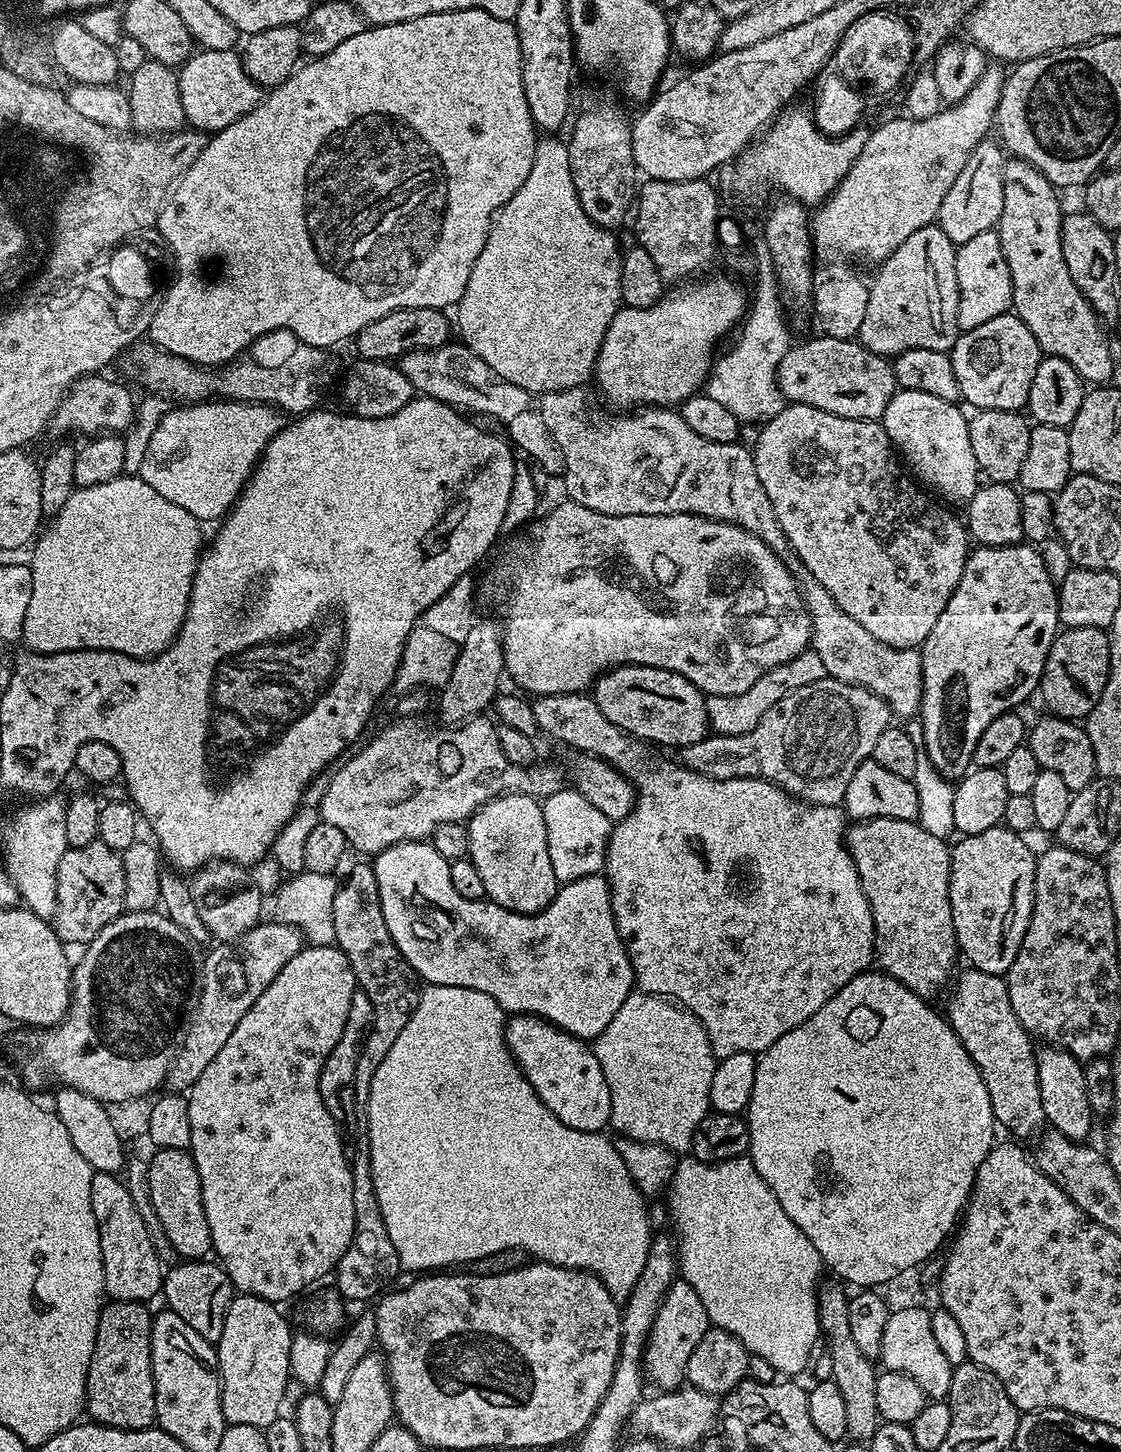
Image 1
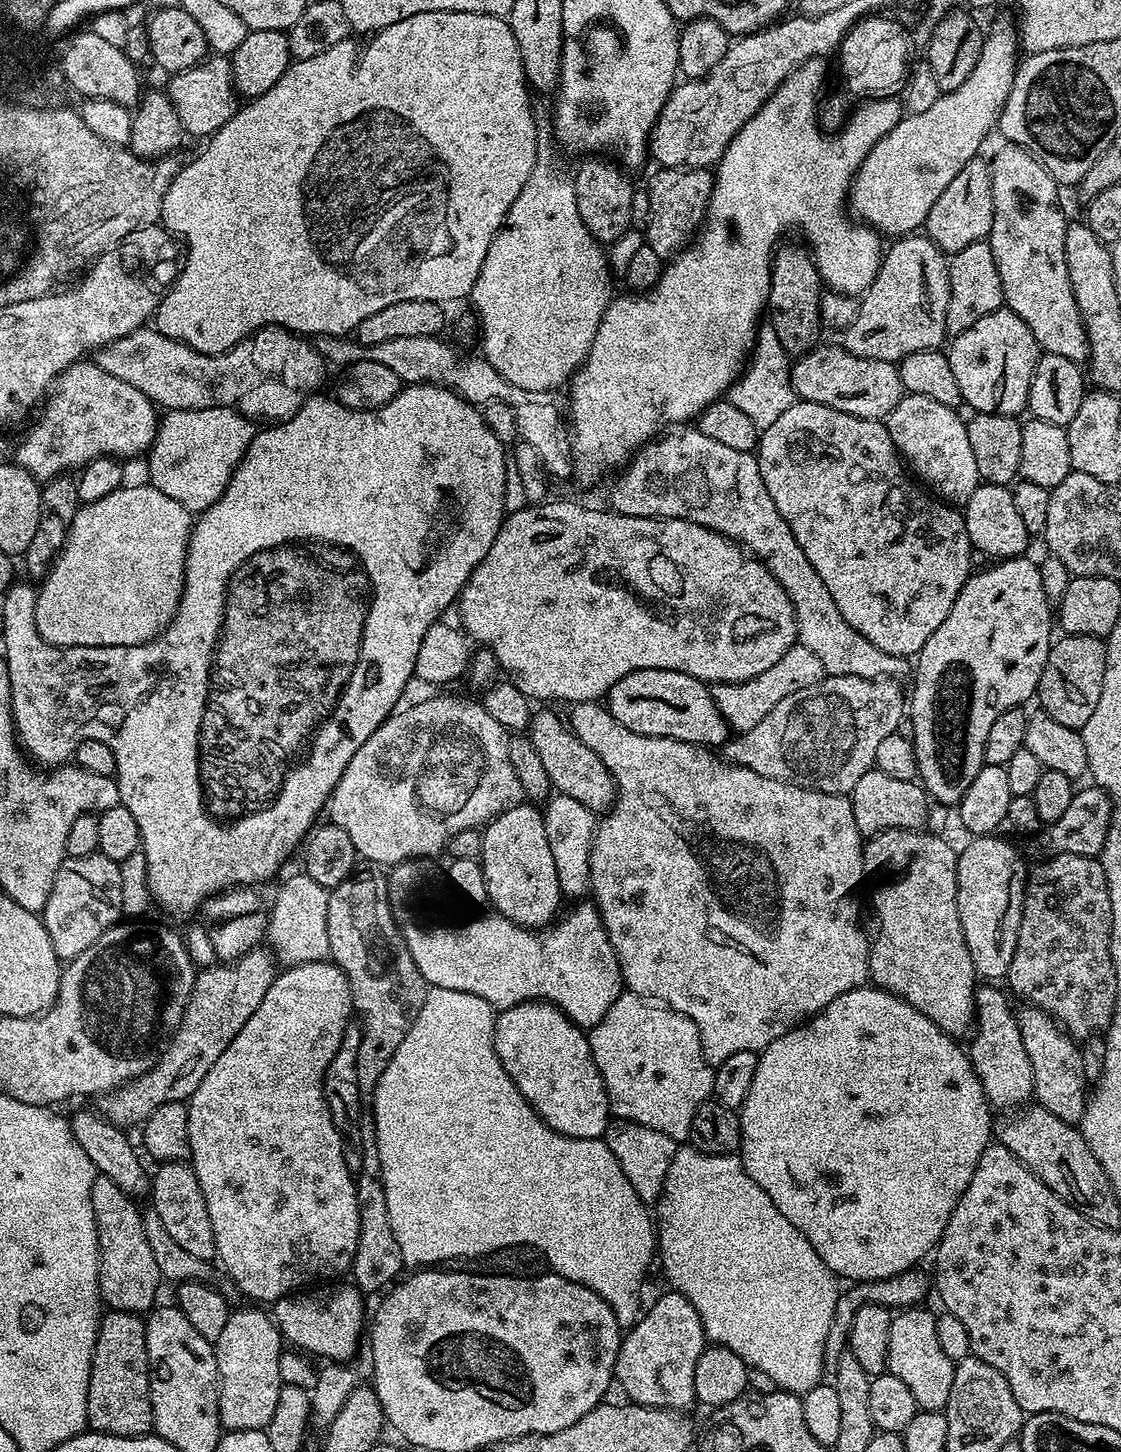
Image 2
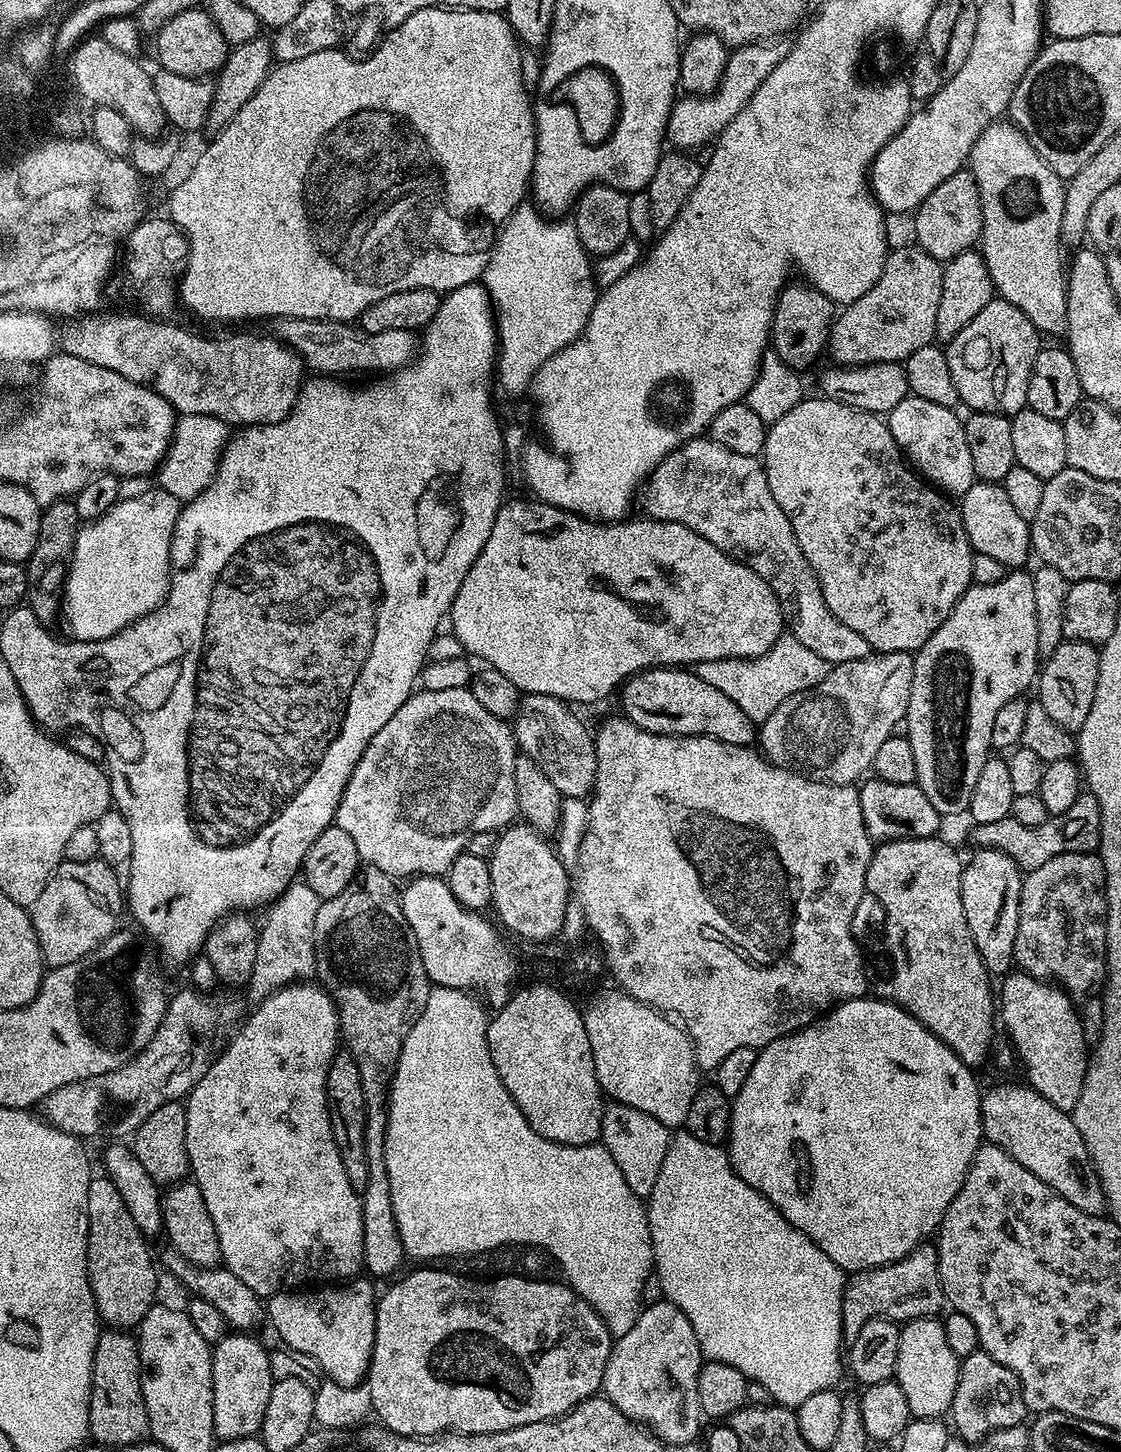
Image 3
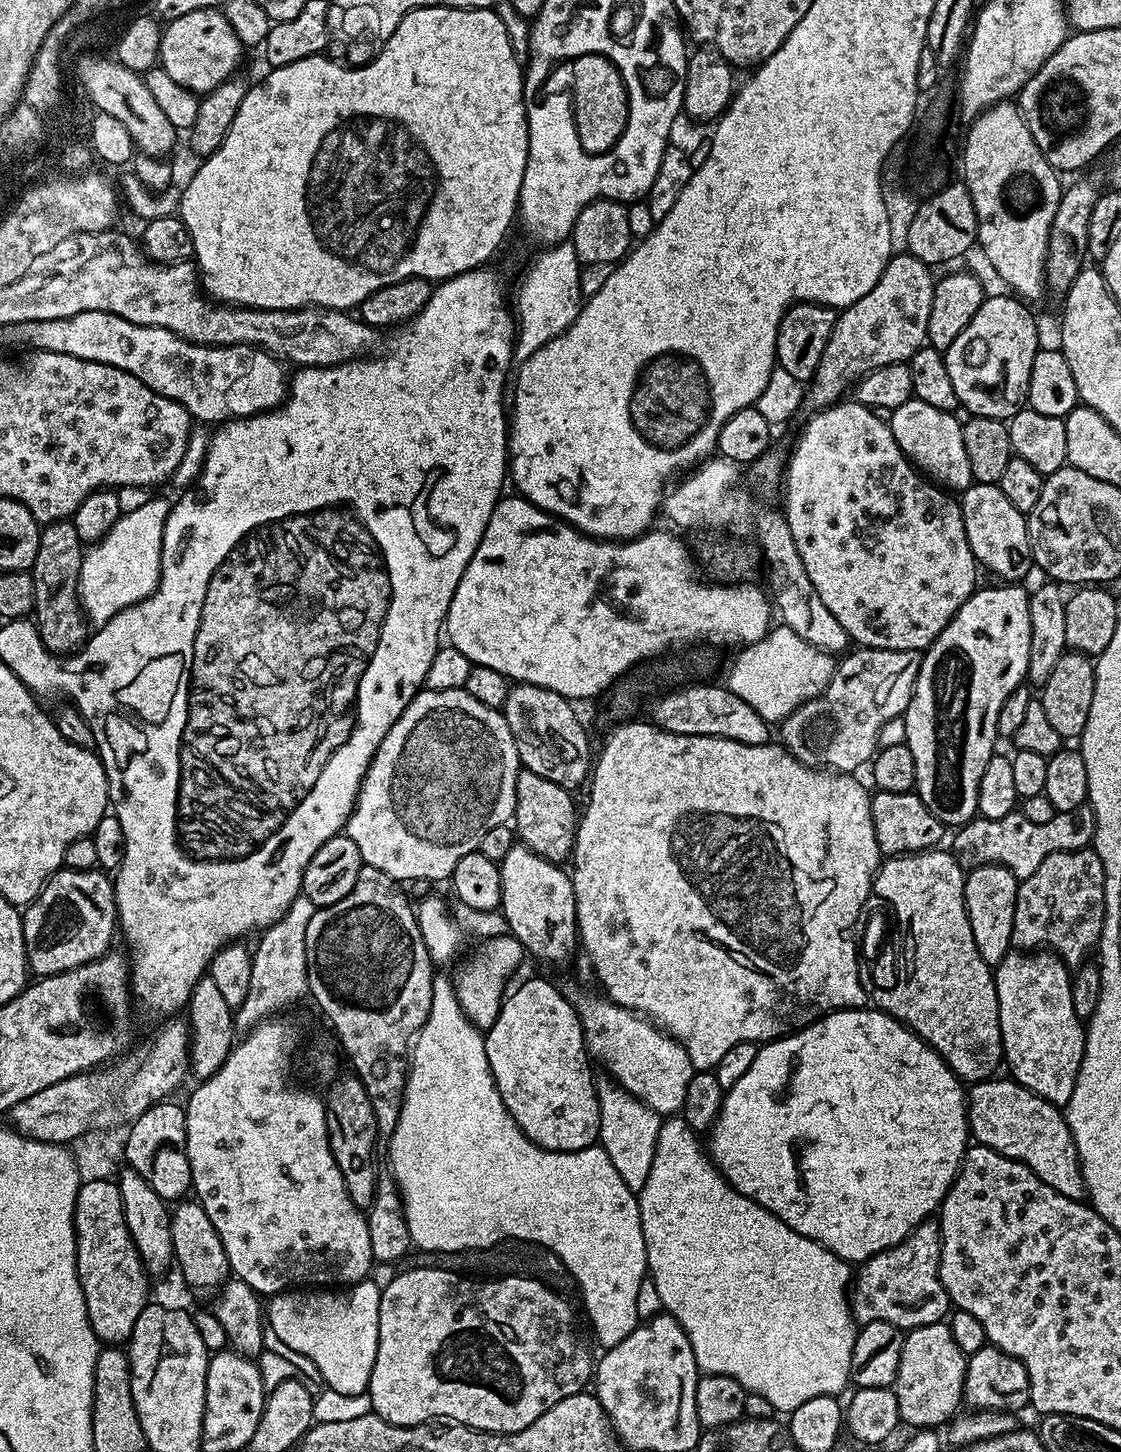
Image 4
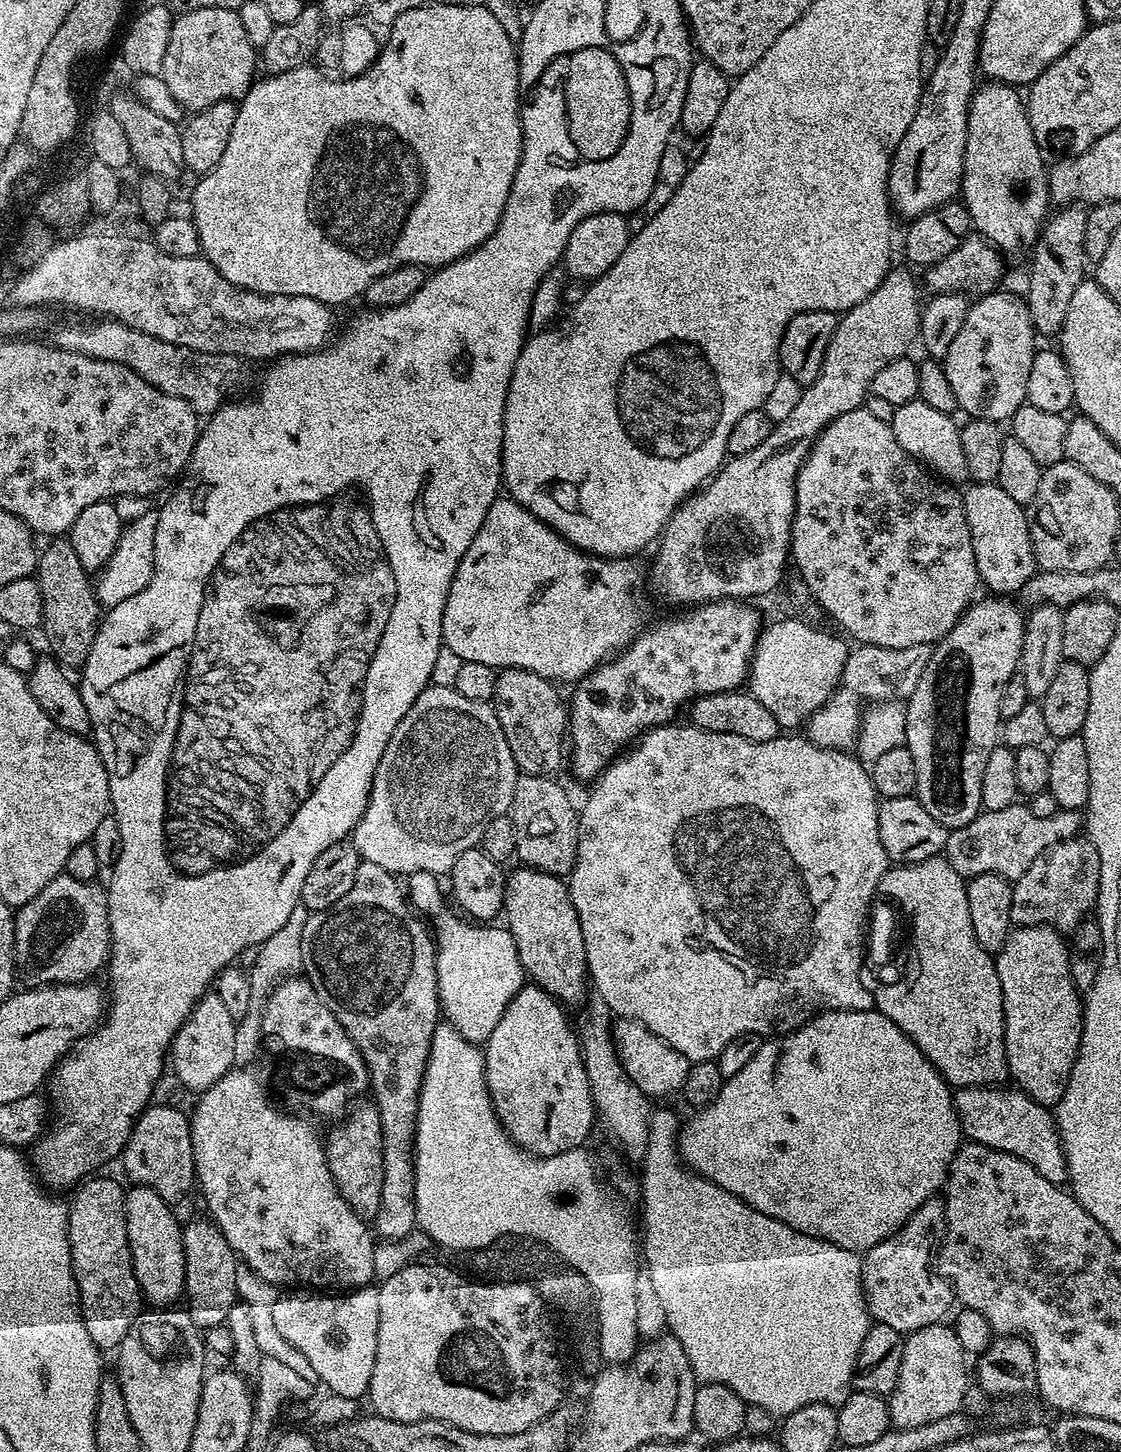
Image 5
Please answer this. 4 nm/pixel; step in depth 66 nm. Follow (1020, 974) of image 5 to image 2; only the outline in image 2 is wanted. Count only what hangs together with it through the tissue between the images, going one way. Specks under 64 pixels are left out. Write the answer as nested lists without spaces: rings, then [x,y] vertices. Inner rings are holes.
[[[1024,1006],[1024,1009],[1019,1009],[1016,1021],[1022,1034],[1022,1046],[1026,1046],[1026,1055],[1030,1057],[1030,1066],[1034,1070],[1035,1103],[1041,1108],[1050,1110],[1050,1114],[1056,1115],[1057,1118],[1062,1118],[1062,1122],[1079,1125],[1086,1103],[1086,1088],[1084,1092],[1086,1081],[1082,1070],[1082,1054],[1080,1053],[1077,1041],[1073,1040],[1056,1023],[1056,1019],[1053,1016],[1043,1012],[1040,1008]]]

